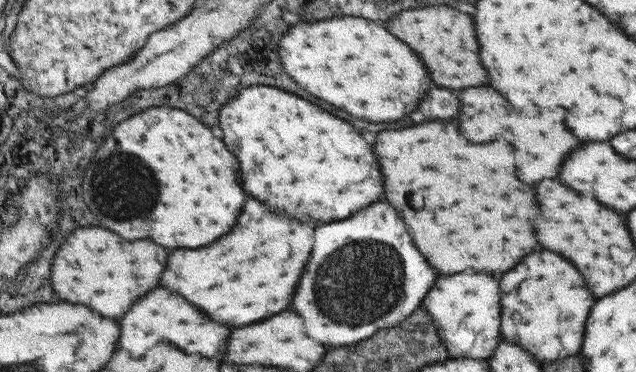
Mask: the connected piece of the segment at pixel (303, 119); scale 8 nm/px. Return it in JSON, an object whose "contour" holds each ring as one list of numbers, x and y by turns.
{"contour":[[272,86,244,88,230,104,222,108,220,126,224,130,226,146,230,146,230,152,234,152,242,164,242,186,246,194,262,198,262,202,274,206,278,212,300,220,310,216,320,222,334,222,348,218,384,198,382,168,372,142,368,144,350,122,334,114,330,116,328,110,296,94]]}

